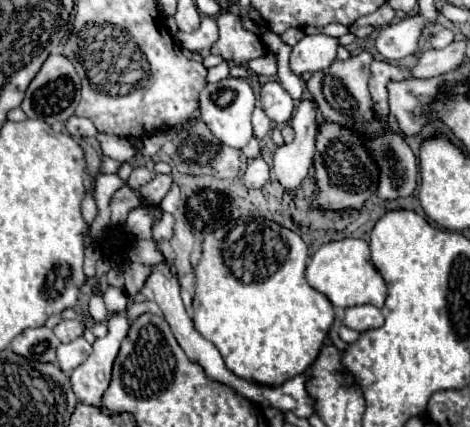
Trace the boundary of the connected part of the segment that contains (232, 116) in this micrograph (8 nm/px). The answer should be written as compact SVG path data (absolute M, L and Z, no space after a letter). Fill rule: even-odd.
M225 78L217 84L207 84L201 92L201 118L203 122L211 128L211 132L227 146L233 146L233 148L243 148L251 138L253 138L253 132L251 132L251 112L255 108L255 94L251 90L251 86L243 80L243 78ZM225 88L231 88L235 92L235 100L227 106L227 108L221 108L217 106L213 100L211 100L211 94L215 90L225 90Z

